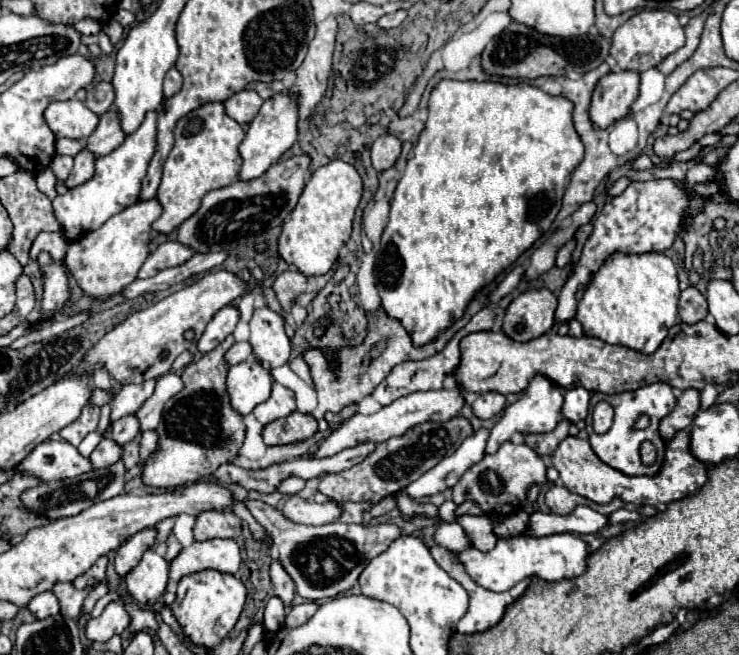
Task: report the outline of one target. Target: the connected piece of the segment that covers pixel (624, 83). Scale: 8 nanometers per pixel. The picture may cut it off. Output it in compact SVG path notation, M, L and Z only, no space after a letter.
M619 71L607 73L599 79L591 101L591 119L605 129L623 119L639 95L639 73Z

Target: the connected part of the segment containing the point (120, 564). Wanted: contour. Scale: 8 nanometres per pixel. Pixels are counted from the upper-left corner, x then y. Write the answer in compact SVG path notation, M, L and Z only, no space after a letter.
M147 527L137 531L133 537L129 537L117 551L115 551L115 569L121 577L125 577L139 561L141 555L153 547L157 537L157 529L155 527Z

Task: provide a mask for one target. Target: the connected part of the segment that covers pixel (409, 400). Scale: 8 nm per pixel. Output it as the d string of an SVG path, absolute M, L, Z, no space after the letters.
M461 387L453 389L453 391L447 391L447 389L439 389L439 391L425 391L425 393L413 393L413 395L405 395L397 401L393 401L391 405L387 407L381 407L377 413L373 415L359 415L355 413L353 417L349 417L347 421L343 421L329 437L325 437L321 441L321 445L315 449L313 457L315 459L323 459L323 457L331 457L331 455L337 455L339 451L347 449L347 447L355 447L359 443L367 443L367 441L373 441L373 443L383 443L385 439L391 439L391 437L399 437L403 435L409 427L415 427L419 423L425 423L425 421L445 421L445 419L453 419L461 407L463 407L465 399L463 399L463 393L461 393Z

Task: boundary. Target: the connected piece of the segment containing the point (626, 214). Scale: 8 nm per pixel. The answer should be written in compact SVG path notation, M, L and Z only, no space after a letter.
M705 163L693 165L683 181L677 179L653 179L653 181L633 181L619 197L609 199L599 217L593 223L593 231L583 245L583 253L573 275L567 279L559 293L559 307L555 311L557 321L569 321L575 317L575 307L585 291L587 283L593 279L593 273L605 263L613 253L649 253L665 251L673 245L675 237L685 229L685 223L699 215L705 207L705 199L693 191L697 183L711 183L715 179L715 169Z

